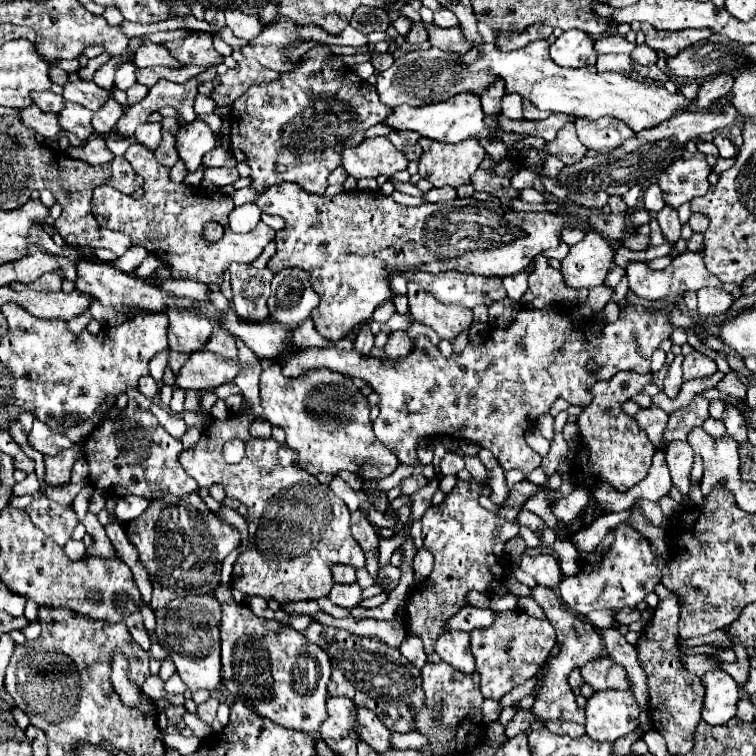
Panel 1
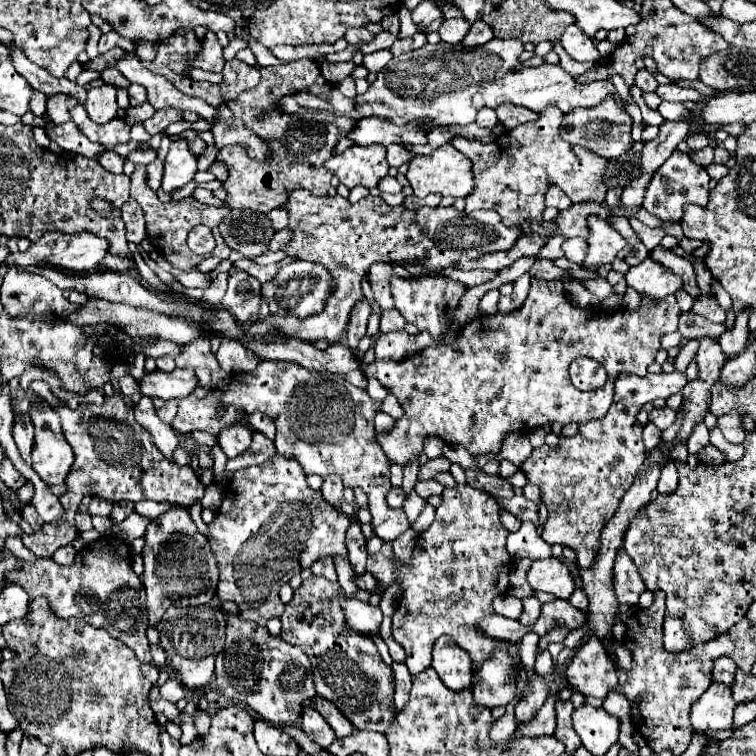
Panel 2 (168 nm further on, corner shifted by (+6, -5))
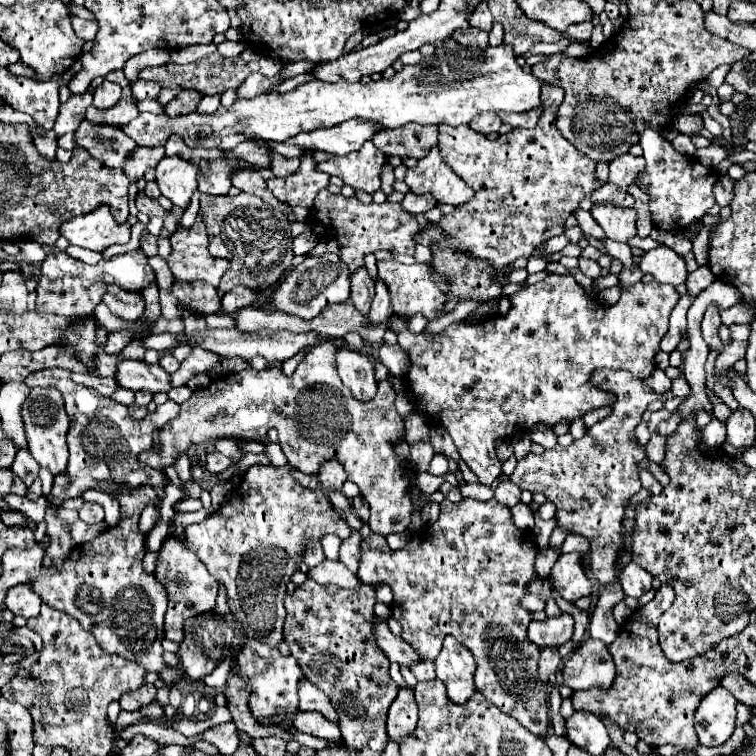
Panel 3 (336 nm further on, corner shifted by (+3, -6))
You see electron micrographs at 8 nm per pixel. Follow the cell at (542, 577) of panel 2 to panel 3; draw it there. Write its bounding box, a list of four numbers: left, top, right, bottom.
[549,552,593,602]

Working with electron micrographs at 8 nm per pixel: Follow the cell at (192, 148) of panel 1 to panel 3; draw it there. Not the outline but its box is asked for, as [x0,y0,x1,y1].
[157,156,199,208]

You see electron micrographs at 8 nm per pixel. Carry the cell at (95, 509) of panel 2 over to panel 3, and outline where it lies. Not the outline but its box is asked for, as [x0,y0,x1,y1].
[79,502,103,524]

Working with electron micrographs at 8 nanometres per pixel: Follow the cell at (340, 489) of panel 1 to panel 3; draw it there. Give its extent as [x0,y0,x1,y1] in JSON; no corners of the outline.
[319,462,347,490]

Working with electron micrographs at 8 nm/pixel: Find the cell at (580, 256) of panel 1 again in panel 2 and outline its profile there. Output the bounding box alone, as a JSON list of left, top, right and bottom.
[584,215,628,273]

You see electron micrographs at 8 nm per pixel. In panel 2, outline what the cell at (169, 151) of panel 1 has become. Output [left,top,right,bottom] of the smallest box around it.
[146,159,162,191]

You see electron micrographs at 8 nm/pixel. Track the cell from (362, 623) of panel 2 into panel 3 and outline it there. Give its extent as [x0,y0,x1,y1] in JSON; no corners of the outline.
[373,618,419,666]

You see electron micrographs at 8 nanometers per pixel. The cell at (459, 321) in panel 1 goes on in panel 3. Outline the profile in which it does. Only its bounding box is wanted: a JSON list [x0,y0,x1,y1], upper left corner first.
[377,258,449,320]

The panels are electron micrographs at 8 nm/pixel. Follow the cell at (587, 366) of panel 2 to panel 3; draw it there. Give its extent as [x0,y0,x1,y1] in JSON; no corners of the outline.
[509,370,661,584]

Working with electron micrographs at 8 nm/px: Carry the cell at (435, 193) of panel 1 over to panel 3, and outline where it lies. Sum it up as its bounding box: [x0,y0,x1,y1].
[401,194,437,214]

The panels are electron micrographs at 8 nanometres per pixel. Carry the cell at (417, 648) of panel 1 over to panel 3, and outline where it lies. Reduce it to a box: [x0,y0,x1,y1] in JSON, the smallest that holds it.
[387,688,417,742]

